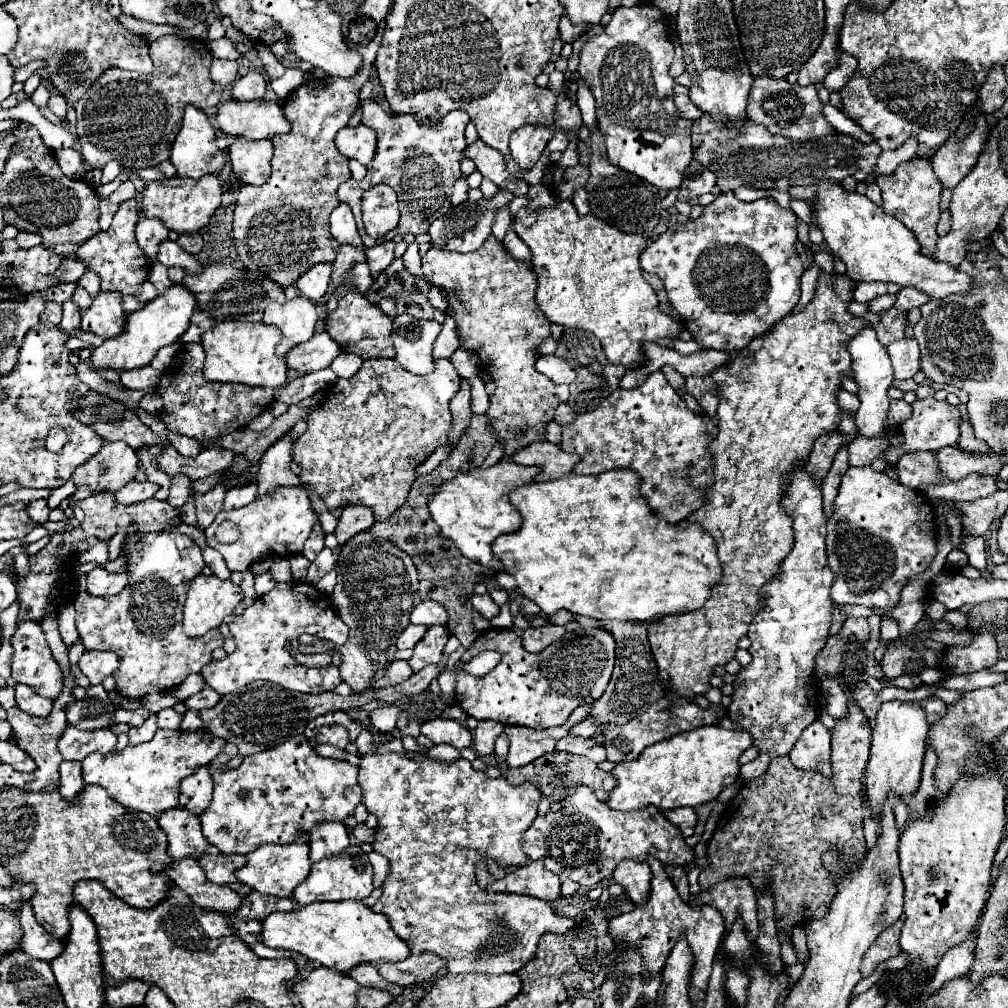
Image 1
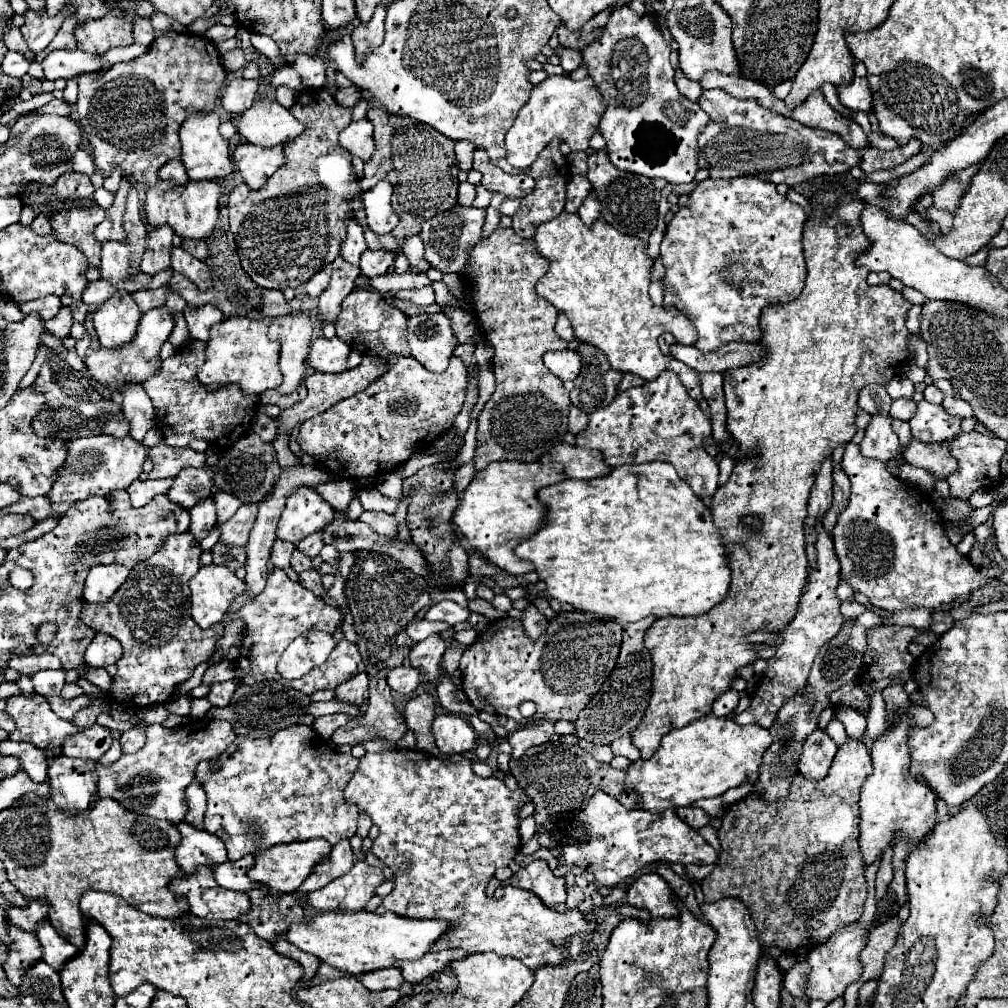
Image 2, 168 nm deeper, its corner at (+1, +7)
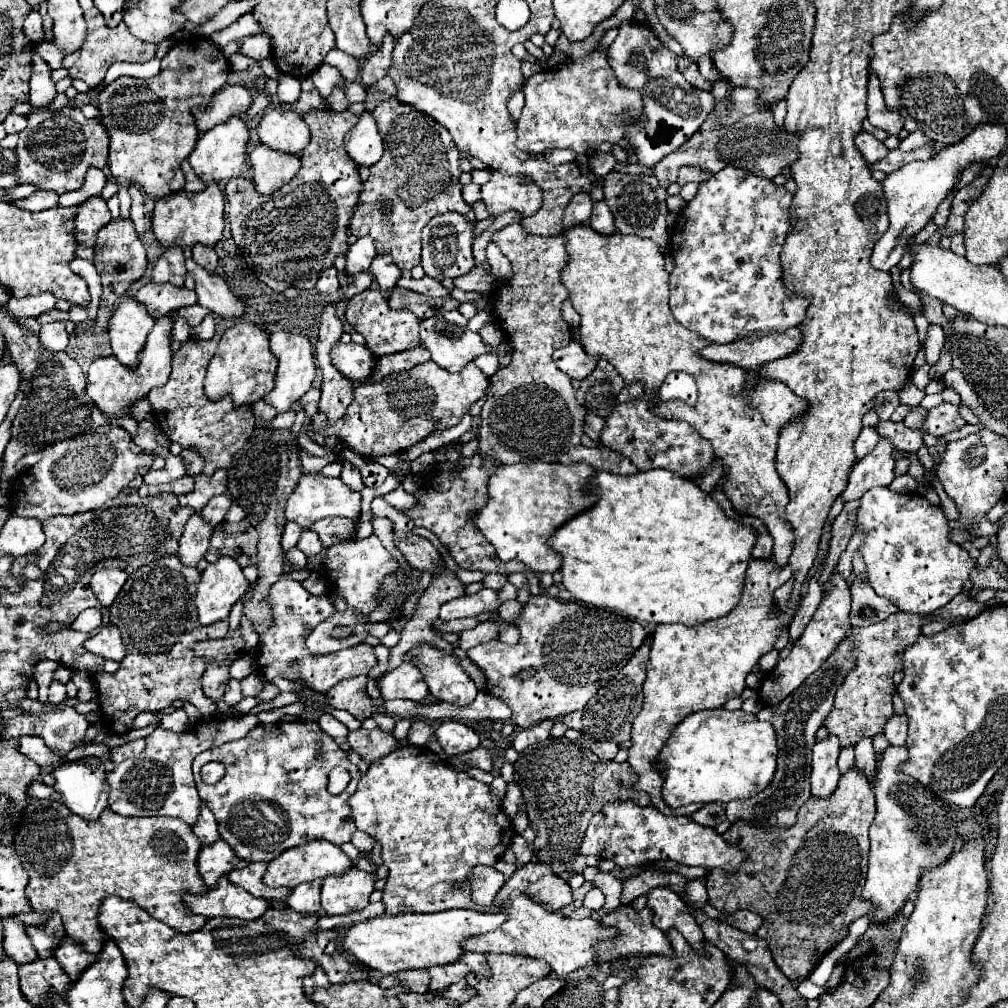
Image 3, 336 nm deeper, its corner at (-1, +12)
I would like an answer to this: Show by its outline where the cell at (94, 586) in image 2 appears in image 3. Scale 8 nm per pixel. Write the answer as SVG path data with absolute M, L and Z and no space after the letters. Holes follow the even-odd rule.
M101 568L91 576L91 590L103 606L111 606L119 590L127 580L127 572L121 568Z

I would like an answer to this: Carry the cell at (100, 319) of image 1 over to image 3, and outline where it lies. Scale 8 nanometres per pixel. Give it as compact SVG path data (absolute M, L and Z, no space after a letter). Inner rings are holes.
M123 298L123 302L109 318L113 356L125 366L135 366L137 354L139 350L143 350L145 338L153 324L155 320L147 314L143 304L137 304L135 298Z

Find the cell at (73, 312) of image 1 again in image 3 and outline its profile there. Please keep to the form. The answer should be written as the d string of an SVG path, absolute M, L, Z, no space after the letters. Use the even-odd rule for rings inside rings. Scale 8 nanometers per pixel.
M55 320L55 322L49 322L49 324L43 324L41 326L41 334L39 334L39 340L45 348L49 348L51 352L59 352L59 350L65 350L67 344L69 344L69 334L65 332L65 326L61 320Z

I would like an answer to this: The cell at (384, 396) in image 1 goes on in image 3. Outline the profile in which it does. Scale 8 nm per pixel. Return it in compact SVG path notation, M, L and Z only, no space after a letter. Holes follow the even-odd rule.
M427 360L409 372L395 372L385 376L379 384L367 384L367 390L355 390L353 404L349 404L345 416L333 424L325 420L323 412L317 412L311 430L321 436L339 438L341 444L365 458L397 454L421 442L431 432L455 426L469 406L485 394L487 386L489 378L473 362L453 374L439 368L433 360Z

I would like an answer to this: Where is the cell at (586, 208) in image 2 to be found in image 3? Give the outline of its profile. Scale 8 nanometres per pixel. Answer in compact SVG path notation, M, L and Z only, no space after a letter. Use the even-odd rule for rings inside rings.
M599 200L593 204L593 214L589 218L589 226L595 228L599 234L613 234L615 224L613 224L613 214L605 200Z

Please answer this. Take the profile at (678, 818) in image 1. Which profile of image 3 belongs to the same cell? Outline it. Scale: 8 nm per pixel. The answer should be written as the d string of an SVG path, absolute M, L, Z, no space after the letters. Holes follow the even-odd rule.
M705 804L697 812L693 812L693 816L689 816L689 818L693 818L693 822L697 822L701 826L715 828L719 822L725 820L725 806L723 804Z

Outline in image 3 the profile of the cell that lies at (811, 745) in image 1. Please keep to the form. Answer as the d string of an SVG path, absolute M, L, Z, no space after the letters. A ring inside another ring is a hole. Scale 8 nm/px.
M827 736L813 746L813 770L811 770L811 792L813 796L829 796L837 788L841 776L837 768L839 740L837 736Z

